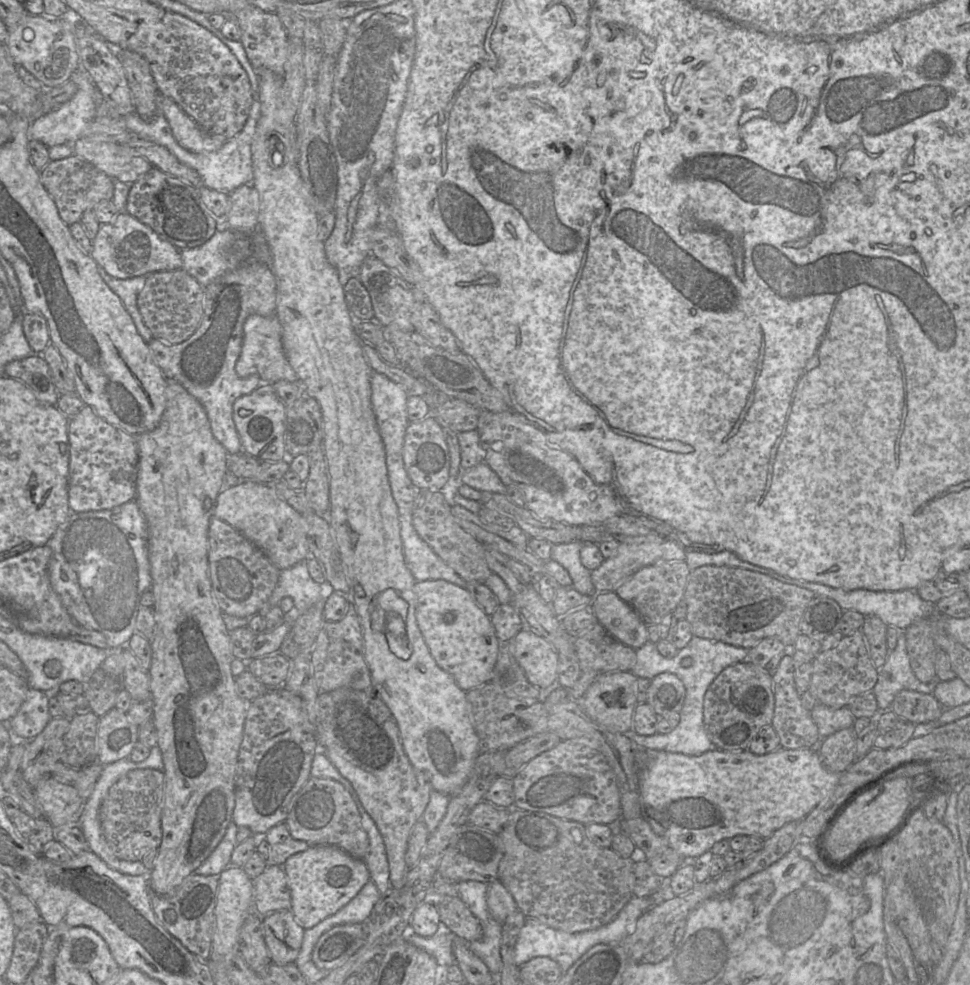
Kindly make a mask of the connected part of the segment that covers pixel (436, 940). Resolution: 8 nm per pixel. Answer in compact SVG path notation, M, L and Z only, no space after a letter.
M443 927L432 937L422 937L408 932L402 937L435 958L439 967L448 967L454 964L453 939L456 937L447 927Z

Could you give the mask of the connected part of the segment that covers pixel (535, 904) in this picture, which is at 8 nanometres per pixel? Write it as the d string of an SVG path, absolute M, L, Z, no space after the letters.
M512 809L510 810L509 821L505 825L502 832L497 836L502 843L503 854L502 860L499 864L498 879L511 893L518 908L526 916L526 918L529 917L537 919L541 923L551 928L562 930L568 933L595 930L612 921L633 896L631 891L631 872L634 861L630 858L622 858L611 848L601 848L591 842L586 834L586 827L582 823L561 819L546 813L535 813L521 809Z

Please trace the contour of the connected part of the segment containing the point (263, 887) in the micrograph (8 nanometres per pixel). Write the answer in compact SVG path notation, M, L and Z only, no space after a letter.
M269 865L253 883L253 910L259 916L291 909L291 891L283 866Z

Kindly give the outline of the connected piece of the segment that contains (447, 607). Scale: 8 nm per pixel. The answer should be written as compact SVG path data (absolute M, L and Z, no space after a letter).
M445 580L417 581L414 593L417 599L415 610L417 625L437 665L452 675L465 692L488 683L500 648L490 616L479 607L469 591Z

